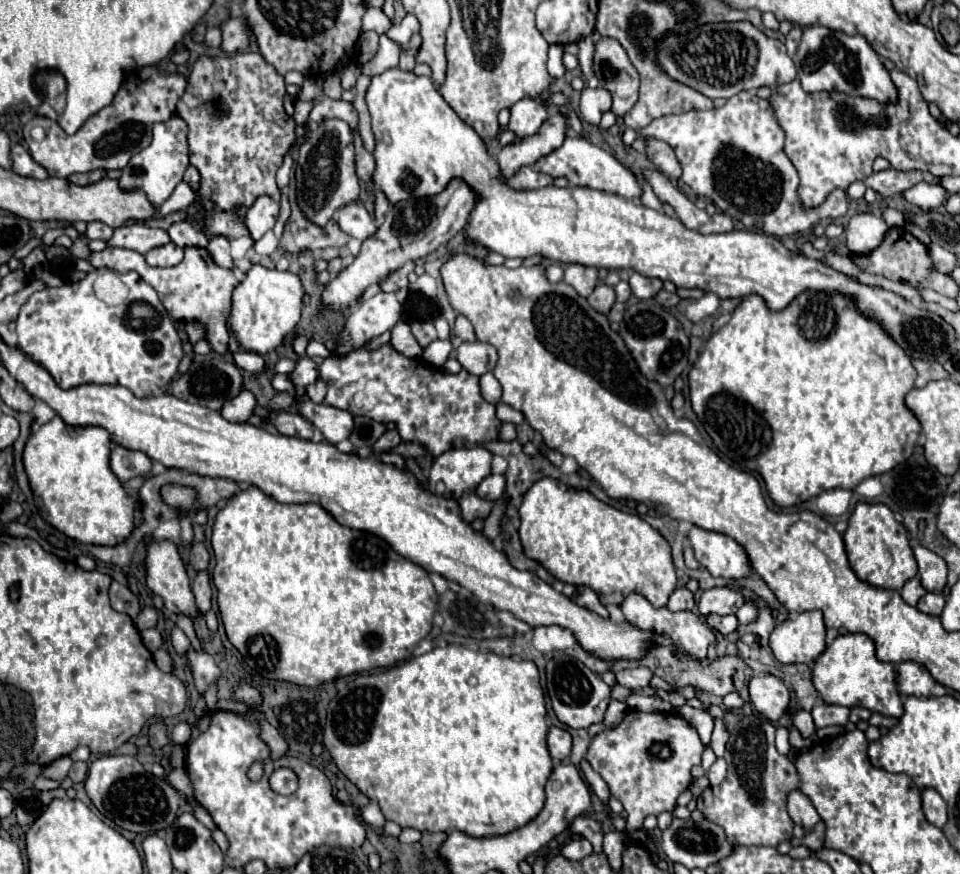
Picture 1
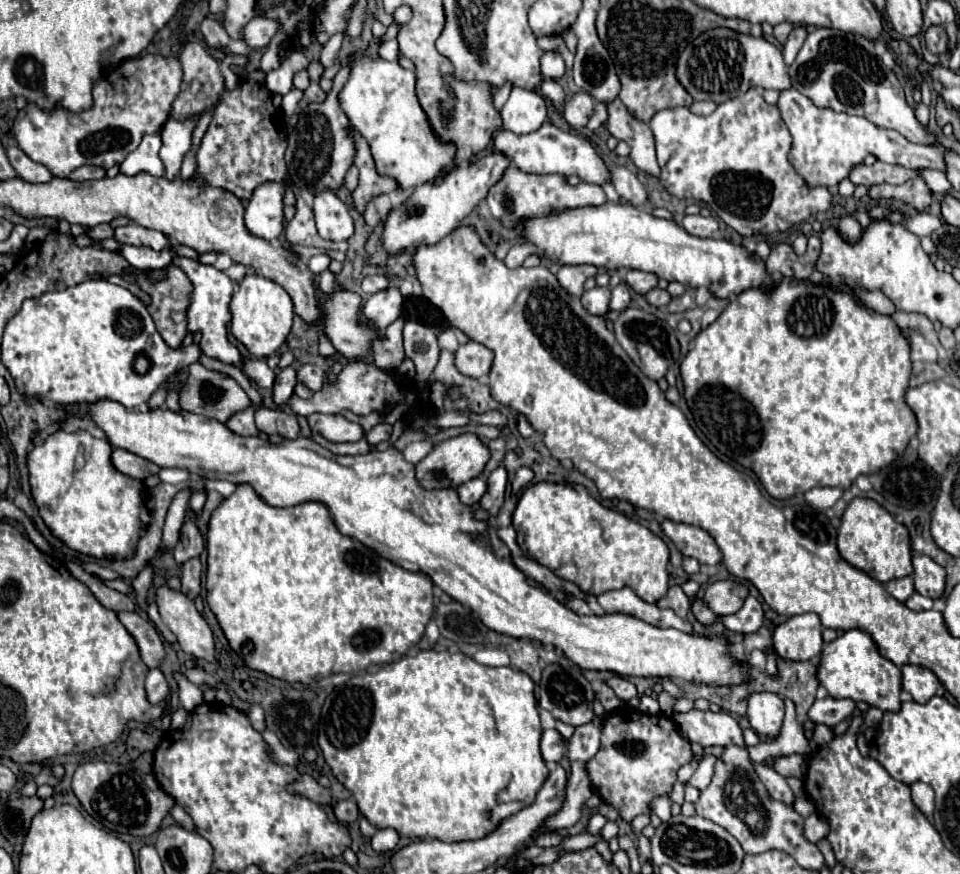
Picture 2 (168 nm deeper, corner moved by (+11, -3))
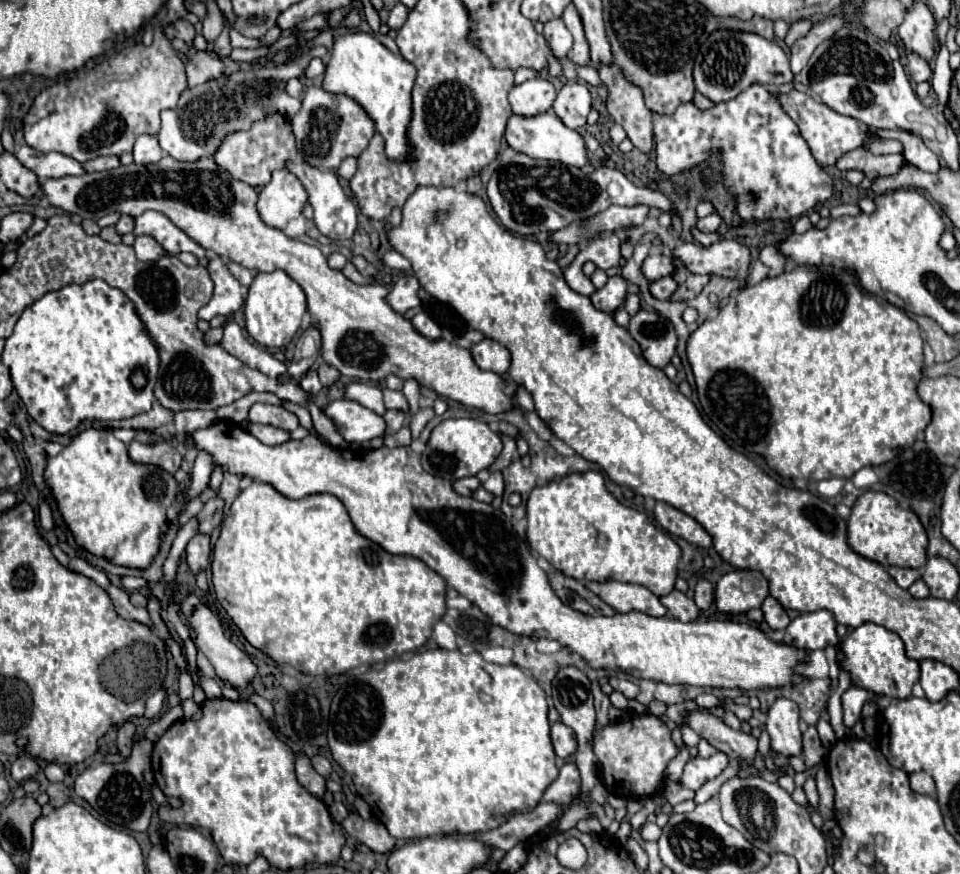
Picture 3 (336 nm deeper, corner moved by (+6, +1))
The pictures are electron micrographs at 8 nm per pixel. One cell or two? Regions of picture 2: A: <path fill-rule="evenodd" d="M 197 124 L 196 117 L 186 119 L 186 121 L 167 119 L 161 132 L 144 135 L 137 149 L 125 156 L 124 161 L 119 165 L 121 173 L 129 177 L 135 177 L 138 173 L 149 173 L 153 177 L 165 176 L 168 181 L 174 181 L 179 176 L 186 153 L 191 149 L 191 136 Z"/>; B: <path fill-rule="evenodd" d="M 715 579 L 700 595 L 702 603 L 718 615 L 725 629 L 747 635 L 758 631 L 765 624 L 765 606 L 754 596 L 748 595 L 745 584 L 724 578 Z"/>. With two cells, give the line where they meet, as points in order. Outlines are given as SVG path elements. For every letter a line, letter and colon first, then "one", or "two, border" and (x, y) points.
A: two, border (160, 132), (161, 145), (158, 150), (158, 156), (164, 165), (165, 175)
B: two, border (748, 595), (735, 612), (719, 618)

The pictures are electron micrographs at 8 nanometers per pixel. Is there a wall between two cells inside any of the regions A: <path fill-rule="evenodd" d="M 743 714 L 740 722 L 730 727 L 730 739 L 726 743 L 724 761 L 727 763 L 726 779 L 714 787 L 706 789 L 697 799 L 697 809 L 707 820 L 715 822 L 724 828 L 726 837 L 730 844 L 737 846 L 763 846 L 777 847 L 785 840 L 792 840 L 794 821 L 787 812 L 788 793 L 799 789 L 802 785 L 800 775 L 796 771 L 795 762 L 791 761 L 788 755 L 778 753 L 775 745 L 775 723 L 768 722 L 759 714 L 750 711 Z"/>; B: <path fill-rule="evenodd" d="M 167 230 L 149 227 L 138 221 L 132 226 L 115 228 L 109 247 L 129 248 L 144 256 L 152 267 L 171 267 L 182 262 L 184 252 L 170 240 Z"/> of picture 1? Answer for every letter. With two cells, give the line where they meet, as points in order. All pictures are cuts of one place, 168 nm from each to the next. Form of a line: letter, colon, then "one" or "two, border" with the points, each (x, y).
A: one
B: two, border (170, 242), (152, 247), (142, 254)

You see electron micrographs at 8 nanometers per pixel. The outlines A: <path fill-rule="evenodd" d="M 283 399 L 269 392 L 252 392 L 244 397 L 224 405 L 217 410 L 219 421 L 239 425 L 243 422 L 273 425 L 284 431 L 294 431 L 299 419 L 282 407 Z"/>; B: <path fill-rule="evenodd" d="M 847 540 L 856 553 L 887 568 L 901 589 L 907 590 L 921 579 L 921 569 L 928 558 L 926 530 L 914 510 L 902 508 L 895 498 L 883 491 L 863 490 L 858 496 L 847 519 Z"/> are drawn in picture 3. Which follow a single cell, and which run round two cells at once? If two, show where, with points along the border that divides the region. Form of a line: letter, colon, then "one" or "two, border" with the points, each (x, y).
A: two, border (280, 406), (256, 401), (248, 409), (247, 420)
B: two, border (886, 567), (894, 565), (920, 569)

